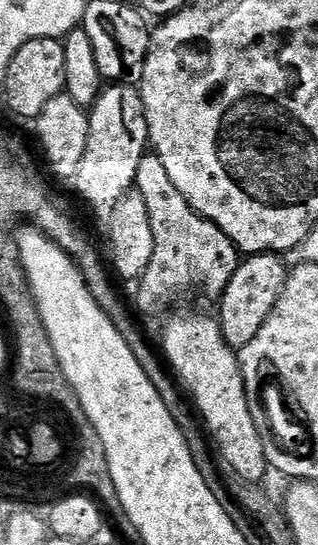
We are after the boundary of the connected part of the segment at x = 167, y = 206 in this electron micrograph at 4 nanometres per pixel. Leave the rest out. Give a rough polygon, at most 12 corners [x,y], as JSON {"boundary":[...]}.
{"boundary":[[147,153],[134,178],[154,252],[138,307],[217,300],[240,252]]}

